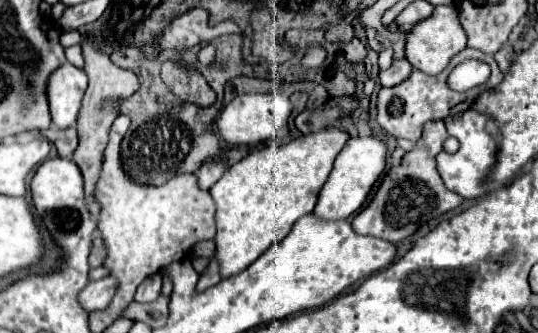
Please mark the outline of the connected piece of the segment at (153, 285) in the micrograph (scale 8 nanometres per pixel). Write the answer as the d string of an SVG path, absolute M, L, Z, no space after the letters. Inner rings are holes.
M155 273L151 279L145 279L135 293L135 301L153 303L161 295L161 283L163 283L163 277L159 273Z

